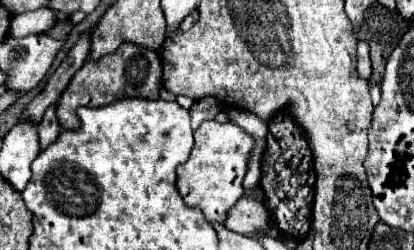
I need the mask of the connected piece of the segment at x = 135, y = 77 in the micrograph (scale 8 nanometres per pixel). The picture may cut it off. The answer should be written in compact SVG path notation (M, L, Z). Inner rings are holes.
M124 41L114 53L104 55L100 59L88 59L80 71L72 77L70 85L62 93L62 99L58 101L56 113L58 121L64 129L76 129L76 109L82 105L88 107L102 107L112 101L124 99L124 97L146 97L146 99L158 99L162 85L162 61L156 51L150 51L146 47L138 47L136 43Z

